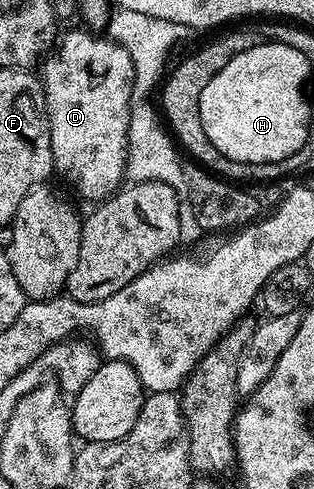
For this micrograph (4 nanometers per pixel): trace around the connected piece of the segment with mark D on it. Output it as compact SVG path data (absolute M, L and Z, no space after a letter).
M89 30L69 32L56 41L55 47L44 57L45 69L39 79L45 89L45 113L49 119L51 154L56 175L62 176L85 200L100 202L109 199L122 187L125 159L129 149L129 103L133 85L131 54L111 39Z

